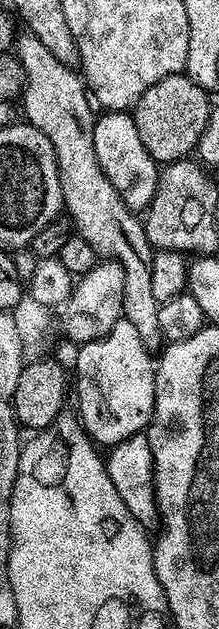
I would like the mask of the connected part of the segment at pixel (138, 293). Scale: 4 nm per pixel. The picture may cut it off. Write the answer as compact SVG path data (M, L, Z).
M23 33L17 39L17 58L23 67L23 72L27 78L27 84L23 87L21 104L26 122L32 123L53 145L53 153L57 157L57 169L59 170L59 180L61 181L61 193L63 194L63 206L69 216L74 230L89 245L93 245L96 256L113 257L114 262L121 265L125 273L125 287L123 289L123 313L122 318L128 319L137 328L137 333L141 333L141 341L148 349L155 349L160 346L161 336L157 325L157 309L159 302L157 297L153 297L153 279L151 277L151 257L153 248L147 239L147 234L143 228L140 216L136 212L127 208L121 201L117 189L105 177L101 165L97 161L97 149L93 149L93 129L97 118L96 112L91 112L93 108L92 100L89 98L88 88L81 78L80 72L74 67L67 67L41 41L30 33Z

